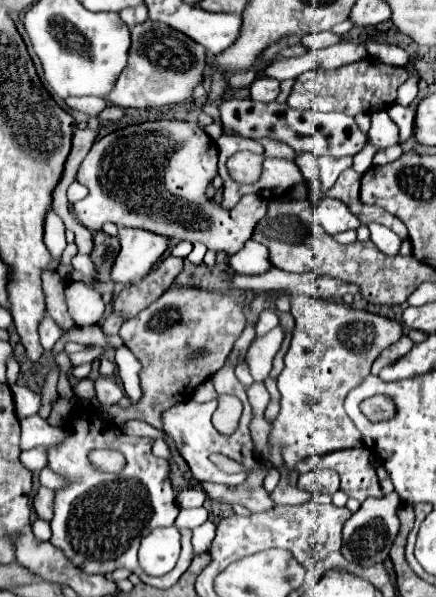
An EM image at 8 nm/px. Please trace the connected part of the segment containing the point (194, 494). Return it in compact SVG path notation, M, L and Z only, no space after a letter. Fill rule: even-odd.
M188 488L180 492L180 498L176 500L176 504L184 508L196 508L196 506L202 506L204 500L206 500L206 492L202 488Z

